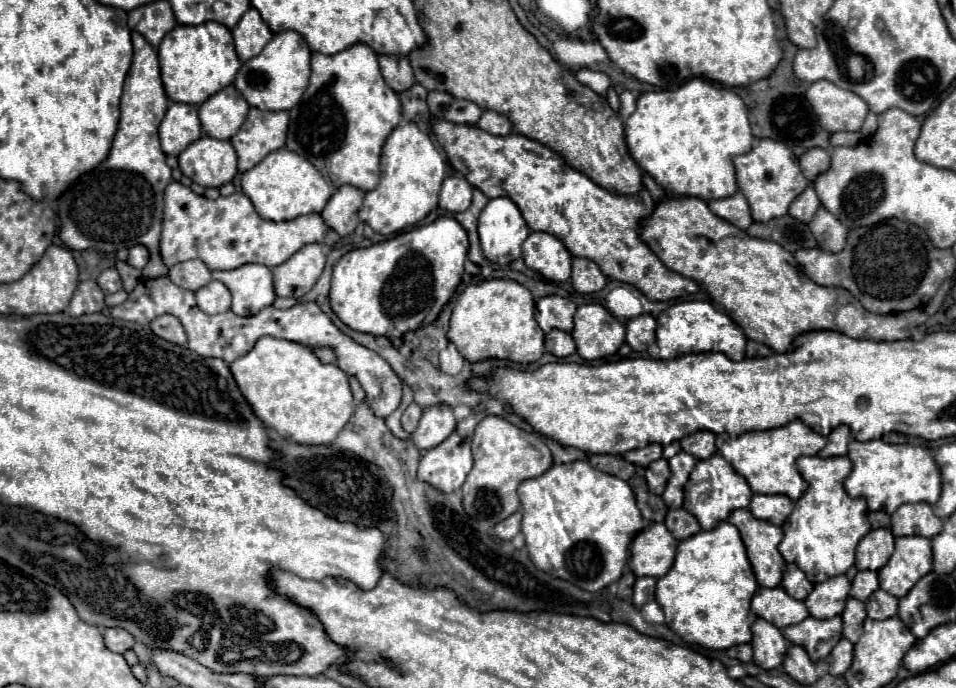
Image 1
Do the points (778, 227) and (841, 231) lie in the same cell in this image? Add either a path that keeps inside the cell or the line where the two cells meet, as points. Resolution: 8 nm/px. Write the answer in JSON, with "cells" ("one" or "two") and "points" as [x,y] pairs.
{"cells":"two","points":[[808,223],[809,228],[813,233],[813,236],[817,239],[820,249]]}

